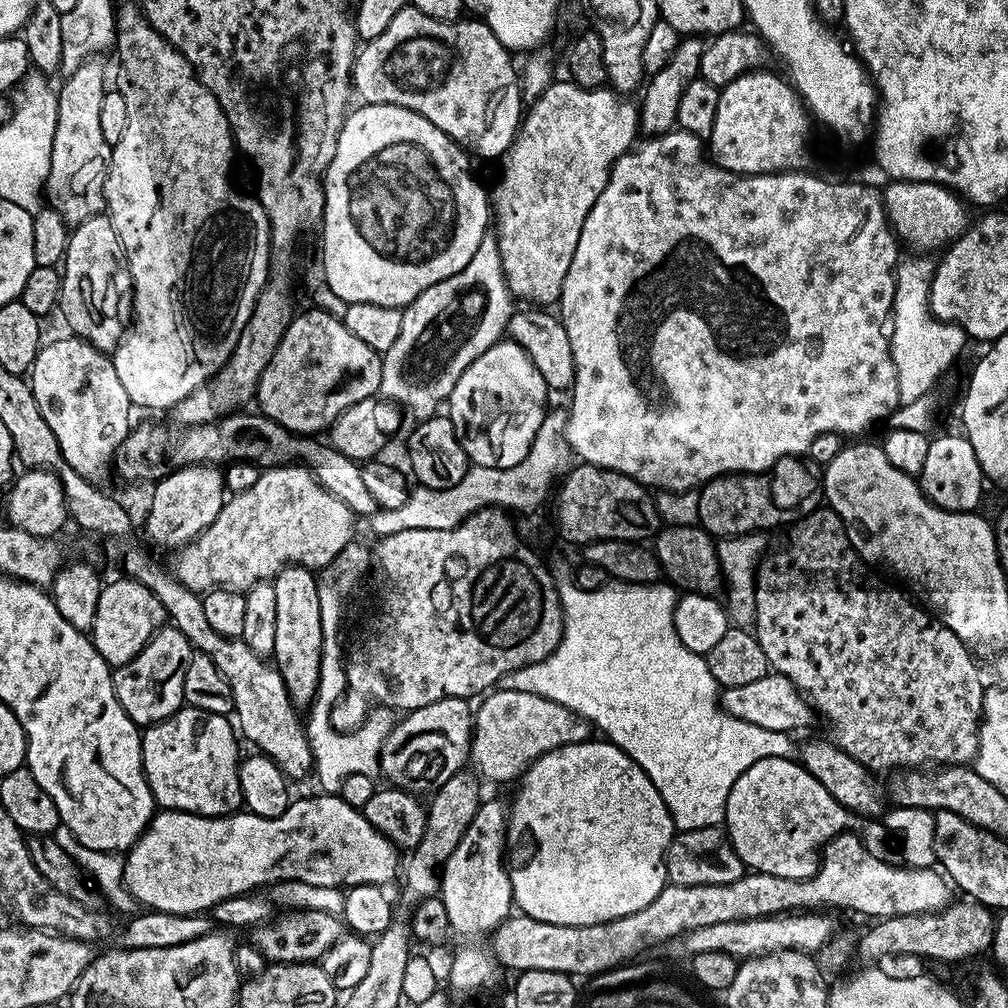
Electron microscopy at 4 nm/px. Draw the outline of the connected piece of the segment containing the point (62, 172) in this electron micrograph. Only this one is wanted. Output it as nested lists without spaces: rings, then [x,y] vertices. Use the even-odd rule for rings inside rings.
[[[93,58],[82,62],[78,70],[67,73],[64,85],[58,88],[58,126],[54,126],[54,146],[50,150],[50,174],[44,184],[47,203],[69,226],[86,222],[86,218],[94,218],[105,211],[104,180],[108,176],[108,159],[112,156],[112,145],[106,142],[100,125],[102,98],[106,91],[104,85],[103,59]]]

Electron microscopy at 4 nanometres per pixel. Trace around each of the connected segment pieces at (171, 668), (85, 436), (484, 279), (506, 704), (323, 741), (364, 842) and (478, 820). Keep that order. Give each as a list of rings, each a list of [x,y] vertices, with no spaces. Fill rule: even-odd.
[[[165,626],[152,635],[150,642],[130,662],[126,662],[112,674],[114,690],[122,710],[138,726],[157,724],[170,718],[178,709],[185,707],[182,682],[186,682],[186,666],[194,649],[192,643],[177,628]]]
[[[65,335],[65,340],[45,343],[32,364],[30,383],[34,402],[46,418],[46,426],[54,430],[62,458],[82,478],[104,482],[114,468],[118,446],[133,427],[134,405],[126,394],[107,352],[100,352],[78,336]]]
[[[485,235],[474,258],[466,262],[461,272],[430,286],[430,290],[422,290],[422,294],[418,294],[418,298],[414,298],[414,302],[403,309],[402,330],[398,339],[394,341],[394,346],[390,346],[390,350],[382,353],[379,395],[385,400],[391,400],[405,413],[413,412],[417,421],[437,415],[454,390],[458,378],[462,378],[462,370],[466,370],[466,366],[470,366],[474,358],[486,354],[490,346],[500,343],[507,333],[513,311],[514,297],[504,277],[498,242],[495,235]]]
[[[497,687],[480,702],[474,708],[470,764],[485,781],[493,780],[496,784],[504,784],[512,779],[515,781],[542,754],[562,746],[581,744],[594,736],[592,721],[538,694],[522,694],[522,690]]]
[[[332,650],[325,651],[320,667],[320,689],[316,691],[316,699],[312,701],[310,711],[307,713],[309,716],[306,717],[308,740],[312,747],[314,777],[316,776],[317,782],[322,786],[320,788],[324,790],[339,789],[340,784],[346,782],[346,778],[350,778],[350,774],[375,777],[380,772],[380,751],[394,723],[393,709],[376,706],[364,717],[358,728],[352,732],[339,732],[333,717],[328,717],[328,711],[331,710],[332,703],[336,699],[339,701],[348,691],[348,673],[341,653],[339,656]]]
[[[330,792],[321,793],[322,796],[312,796],[310,798],[302,798],[300,800],[293,799],[289,803],[288,808],[278,818],[262,818],[256,816],[253,812],[241,810],[232,813],[230,816],[204,816],[194,815],[186,811],[174,811],[172,809],[161,809],[157,811],[148,824],[147,830],[136,840],[136,843],[127,851],[124,862],[124,884],[130,890],[131,894],[137,900],[139,905],[150,909],[151,911],[162,913],[174,913],[188,915],[201,915],[211,911],[213,907],[218,905],[224,899],[234,898],[235,896],[247,896],[260,890],[260,887],[271,886],[273,884],[282,883],[286,880],[297,880],[298,882],[312,883],[314,886],[328,886],[330,878],[328,872],[332,876],[336,876],[341,872],[344,875],[345,885],[353,884],[378,884],[381,886],[388,885],[392,881],[395,874],[400,870],[400,860],[398,864],[399,849],[396,845],[389,842],[377,828],[372,828],[370,822],[364,817],[363,811],[359,808],[349,808],[347,802],[338,794]]]
[[[485,799],[439,873],[438,897],[445,904],[455,935],[491,937],[513,911],[512,883],[506,867],[508,813],[505,801],[503,804],[500,800]]]

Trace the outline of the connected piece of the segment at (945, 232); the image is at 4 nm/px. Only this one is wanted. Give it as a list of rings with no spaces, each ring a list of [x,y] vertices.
[[[893,180],[882,188],[884,212],[888,215],[888,225],[896,233],[901,245],[909,244],[909,249],[920,254],[932,254],[948,247],[968,229],[970,217],[969,205],[949,188],[943,188],[934,182],[910,182]]]

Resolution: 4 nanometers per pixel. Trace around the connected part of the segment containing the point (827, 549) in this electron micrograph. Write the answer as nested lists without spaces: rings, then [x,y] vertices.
[[[821,506],[815,508],[808,516],[802,516],[787,529],[788,545],[776,548],[761,559],[756,570],[756,628],[754,635],[758,646],[762,646],[768,659],[768,667],[779,676],[790,678],[799,692],[804,693],[805,700],[817,713],[824,715],[828,723],[830,739],[837,744],[850,758],[854,758],[873,774],[894,770],[919,769],[921,766],[971,765],[979,746],[979,728],[983,710],[983,696],[986,681],[980,677],[980,668],[972,661],[973,653],[967,644],[954,634],[942,621],[925,610],[907,591],[899,592],[895,583],[887,584],[875,576],[873,569],[864,563],[863,558],[854,550],[846,534],[842,518],[833,508]]]

